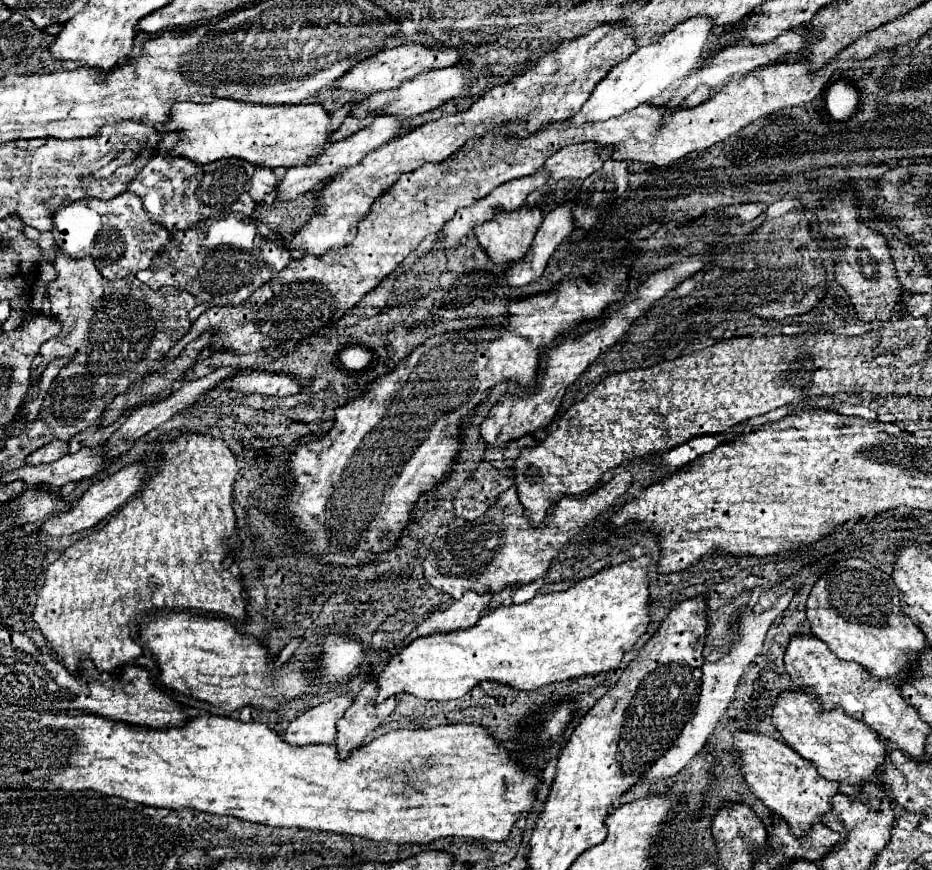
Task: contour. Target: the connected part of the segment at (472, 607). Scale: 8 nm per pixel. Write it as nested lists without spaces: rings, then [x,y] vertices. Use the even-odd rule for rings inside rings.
[[[466,591],[462,599],[450,599],[448,603],[442,603],[424,623],[420,623],[404,641],[402,641],[402,649],[418,639],[418,637],[426,637],[430,633],[452,633],[452,631],[460,631],[460,629],[468,629],[472,627],[478,619],[480,613],[488,607],[490,597]]]

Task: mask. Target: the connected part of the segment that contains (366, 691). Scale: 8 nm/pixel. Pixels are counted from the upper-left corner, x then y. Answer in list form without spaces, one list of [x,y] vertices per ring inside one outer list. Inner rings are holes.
[[[366,683],[366,687],[356,695],[354,705],[338,721],[338,755],[348,757],[350,751],[364,743],[364,737],[372,733],[382,721],[396,709],[398,697],[388,697],[384,703],[376,705],[376,683]]]

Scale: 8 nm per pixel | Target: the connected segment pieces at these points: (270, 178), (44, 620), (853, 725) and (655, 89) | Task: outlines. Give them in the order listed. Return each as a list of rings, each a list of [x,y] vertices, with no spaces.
[[[256,167],[254,171],[254,177],[252,177],[252,187],[250,187],[250,193],[254,197],[256,203],[264,201],[264,197],[268,193],[272,193],[276,189],[276,175],[274,175],[274,169],[268,169],[268,167]]]
[[[184,435],[174,443],[166,443],[164,445],[164,457],[158,461],[160,465],[160,473],[156,473],[148,483],[144,483],[140,487],[140,493],[128,501],[116,515],[110,517],[110,521],[100,529],[94,531],[78,541],[74,541],[70,547],[66,547],[62,551],[62,555],[48,567],[46,571],[46,581],[44,587],[38,595],[36,607],[32,611],[32,621],[34,627],[40,629],[40,633],[44,635],[46,643],[52,647],[52,651],[56,653],[56,657],[66,665],[66,669],[70,673],[76,673],[80,663],[82,663],[82,655],[88,657],[98,671],[106,671],[106,673],[120,673],[120,667],[126,663],[134,663],[140,655],[142,655],[142,647],[130,637],[130,621],[134,621],[140,615],[146,615],[148,611],[204,611],[204,613],[218,613],[224,617],[234,617],[234,621],[238,625],[246,623],[246,609],[244,609],[244,585],[242,579],[230,573],[230,565],[234,563],[234,547],[228,539],[236,539],[238,527],[236,527],[236,513],[232,509],[234,503],[234,481],[238,475],[238,467],[236,467],[236,457],[234,453],[228,449],[228,445],[222,439],[212,439],[212,437],[204,437],[204,435]]]
[[[784,691],[772,711],[772,723],[780,731],[782,739],[804,759],[812,761],[816,769],[820,769],[820,775],[828,781],[840,781],[842,793],[848,797],[862,797],[864,785],[874,783],[880,787],[888,799],[892,799],[890,789],[884,789],[882,785],[882,769],[886,767],[884,751],[886,743],[864,723],[848,717],[842,709],[832,709],[824,713],[812,697],[800,691]]]
[[[708,15],[692,17],[676,27],[672,27],[668,33],[660,35],[650,45],[638,47],[628,59],[620,61],[614,69],[608,71],[608,75],[596,85],[590,99],[582,105],[580,113],[572,117],[574,125],[582,125],[586,121],[606,121],[612,117],[618,117],[620,113],[646,103],[654,97],[658,97],[666,87],[670,87],[674,81],[690,75],[700,61],[700,53],[710,37],[718,35],[720,27],[714,25],[714,21]]]

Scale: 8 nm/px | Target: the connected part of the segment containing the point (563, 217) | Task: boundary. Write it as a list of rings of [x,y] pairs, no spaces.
[[[570,203],[550,211],[540,229],[534,235],[534,243],[524,257],[524,263],[512,265],[504,271],[502,285],[510,287],[524,287],[534,281],[538,281],[548,267],[548,259],[552,253],[558,249],[558,245],[572,233],[574,223],[572,223],[572,213],[570,213]]]

